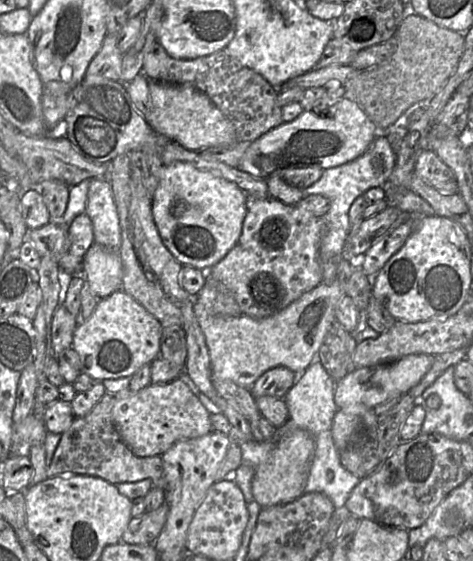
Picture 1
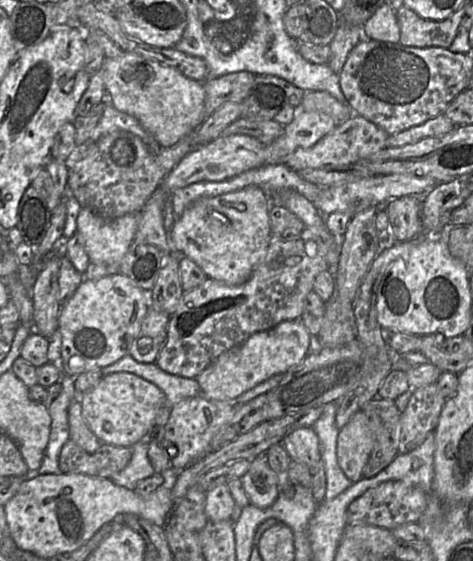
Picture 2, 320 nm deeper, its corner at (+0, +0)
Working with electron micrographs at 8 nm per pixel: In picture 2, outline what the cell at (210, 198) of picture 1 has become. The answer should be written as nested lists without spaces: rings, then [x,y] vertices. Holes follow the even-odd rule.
[[[248,186],[241,190],[212,197],[203,197],[192,203],[175,220],[170,232],[171,249],[195,261],[209,278],[222,281],[228,285],[240,285],[246,282],[254,268],[265,258],[272,237],[270,228],[270,197],[257,186]],[[212,212],[218,212],[227,218],[227,223],[211,221]]]

